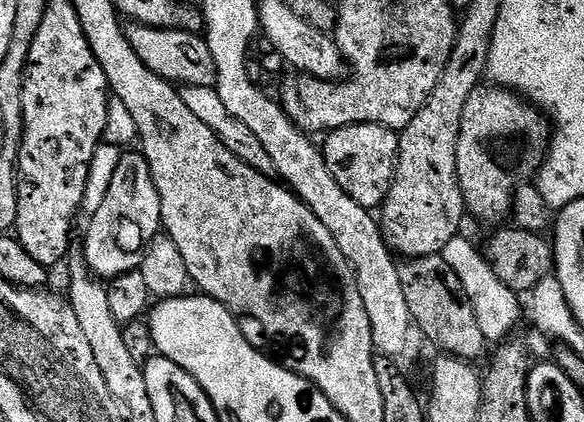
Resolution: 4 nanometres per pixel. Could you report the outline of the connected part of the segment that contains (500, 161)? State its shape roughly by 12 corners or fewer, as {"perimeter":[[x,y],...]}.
{"perimeter":[[478,85],[456,144],[467,215],[505,223],[552,127],[521,94]]}

